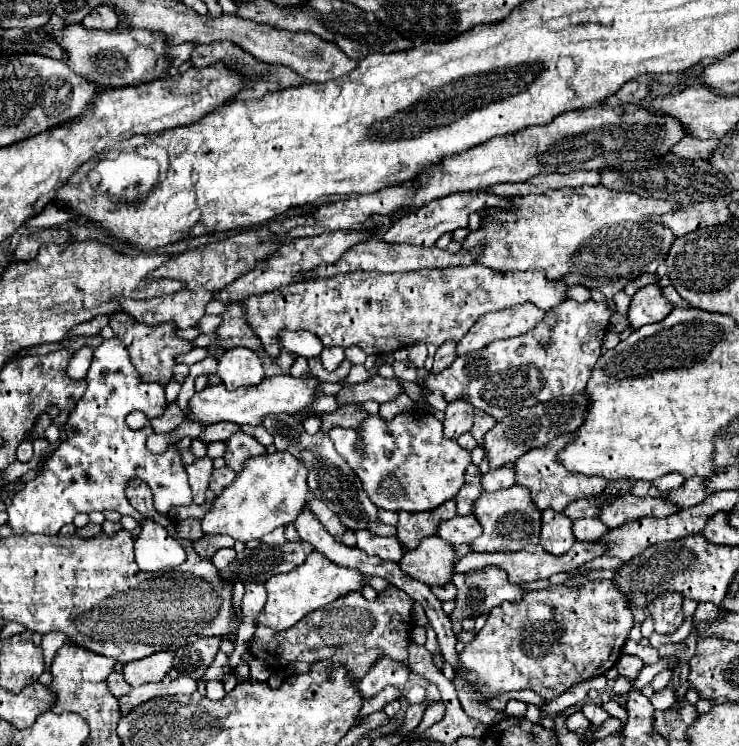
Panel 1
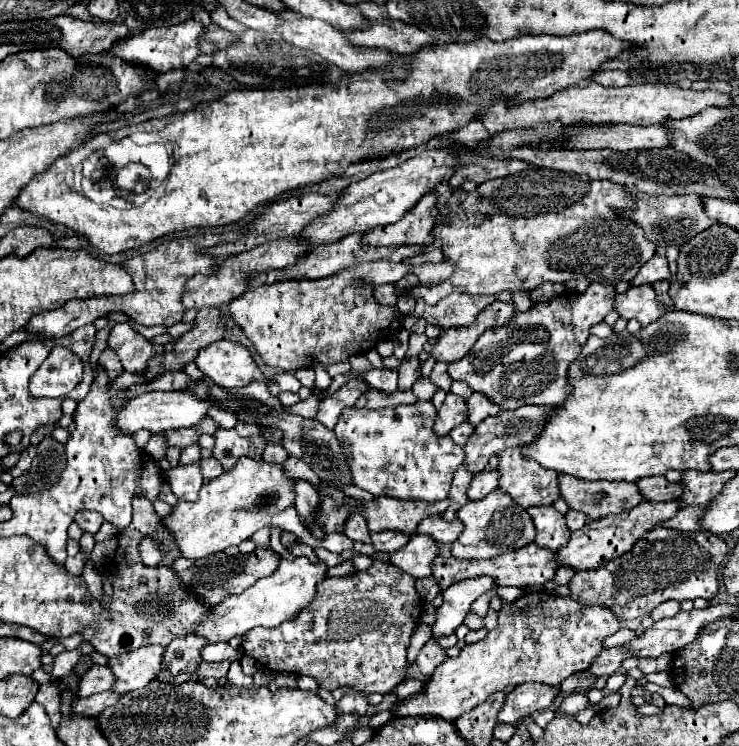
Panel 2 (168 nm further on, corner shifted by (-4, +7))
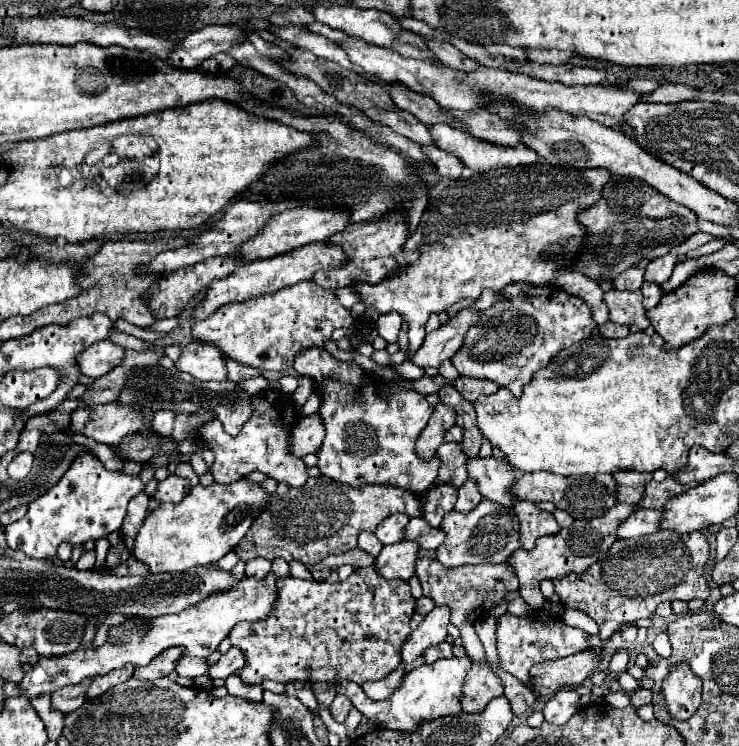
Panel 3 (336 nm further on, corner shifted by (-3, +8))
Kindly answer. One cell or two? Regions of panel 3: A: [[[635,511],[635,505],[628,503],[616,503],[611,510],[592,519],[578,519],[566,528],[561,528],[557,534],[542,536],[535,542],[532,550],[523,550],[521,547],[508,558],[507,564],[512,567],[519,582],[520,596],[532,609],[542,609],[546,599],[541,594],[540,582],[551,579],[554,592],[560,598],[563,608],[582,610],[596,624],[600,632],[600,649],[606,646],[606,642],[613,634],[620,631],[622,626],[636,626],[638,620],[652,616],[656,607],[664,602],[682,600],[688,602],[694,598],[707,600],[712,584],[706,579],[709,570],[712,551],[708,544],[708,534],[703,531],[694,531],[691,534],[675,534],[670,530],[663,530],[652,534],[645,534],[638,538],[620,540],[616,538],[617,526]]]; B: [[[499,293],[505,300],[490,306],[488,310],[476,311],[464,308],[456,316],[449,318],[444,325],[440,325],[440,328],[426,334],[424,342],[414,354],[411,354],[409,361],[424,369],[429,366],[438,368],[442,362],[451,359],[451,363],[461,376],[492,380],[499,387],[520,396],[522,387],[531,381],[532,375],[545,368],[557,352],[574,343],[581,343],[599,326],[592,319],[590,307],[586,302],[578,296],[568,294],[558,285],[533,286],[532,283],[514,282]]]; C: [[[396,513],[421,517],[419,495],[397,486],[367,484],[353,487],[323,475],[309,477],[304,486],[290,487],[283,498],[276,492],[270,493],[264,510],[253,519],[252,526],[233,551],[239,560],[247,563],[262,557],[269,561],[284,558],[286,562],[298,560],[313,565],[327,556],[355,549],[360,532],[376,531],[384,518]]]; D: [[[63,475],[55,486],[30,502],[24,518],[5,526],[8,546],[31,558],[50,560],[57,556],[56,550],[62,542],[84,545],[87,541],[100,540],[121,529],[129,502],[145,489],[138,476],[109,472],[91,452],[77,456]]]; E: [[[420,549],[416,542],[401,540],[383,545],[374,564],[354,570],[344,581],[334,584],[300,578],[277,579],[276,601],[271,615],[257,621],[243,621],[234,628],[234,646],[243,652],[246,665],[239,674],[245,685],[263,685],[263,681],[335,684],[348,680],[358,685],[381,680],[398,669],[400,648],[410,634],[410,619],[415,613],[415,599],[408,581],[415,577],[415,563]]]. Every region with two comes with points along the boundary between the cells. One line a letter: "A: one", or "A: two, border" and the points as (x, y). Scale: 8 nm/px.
A: two, border (616, 538), (609, 548), (585, 570), (565, 573), (560, 577), (551, 579)
B: two, border (479, 311), (476, 319), (464, 333), (459, 348), (451, 356), (451, 359)
C: one
D: one
E: two, border (373, 565), (375, 571), (388, 580), (399, 578), (407, 581)

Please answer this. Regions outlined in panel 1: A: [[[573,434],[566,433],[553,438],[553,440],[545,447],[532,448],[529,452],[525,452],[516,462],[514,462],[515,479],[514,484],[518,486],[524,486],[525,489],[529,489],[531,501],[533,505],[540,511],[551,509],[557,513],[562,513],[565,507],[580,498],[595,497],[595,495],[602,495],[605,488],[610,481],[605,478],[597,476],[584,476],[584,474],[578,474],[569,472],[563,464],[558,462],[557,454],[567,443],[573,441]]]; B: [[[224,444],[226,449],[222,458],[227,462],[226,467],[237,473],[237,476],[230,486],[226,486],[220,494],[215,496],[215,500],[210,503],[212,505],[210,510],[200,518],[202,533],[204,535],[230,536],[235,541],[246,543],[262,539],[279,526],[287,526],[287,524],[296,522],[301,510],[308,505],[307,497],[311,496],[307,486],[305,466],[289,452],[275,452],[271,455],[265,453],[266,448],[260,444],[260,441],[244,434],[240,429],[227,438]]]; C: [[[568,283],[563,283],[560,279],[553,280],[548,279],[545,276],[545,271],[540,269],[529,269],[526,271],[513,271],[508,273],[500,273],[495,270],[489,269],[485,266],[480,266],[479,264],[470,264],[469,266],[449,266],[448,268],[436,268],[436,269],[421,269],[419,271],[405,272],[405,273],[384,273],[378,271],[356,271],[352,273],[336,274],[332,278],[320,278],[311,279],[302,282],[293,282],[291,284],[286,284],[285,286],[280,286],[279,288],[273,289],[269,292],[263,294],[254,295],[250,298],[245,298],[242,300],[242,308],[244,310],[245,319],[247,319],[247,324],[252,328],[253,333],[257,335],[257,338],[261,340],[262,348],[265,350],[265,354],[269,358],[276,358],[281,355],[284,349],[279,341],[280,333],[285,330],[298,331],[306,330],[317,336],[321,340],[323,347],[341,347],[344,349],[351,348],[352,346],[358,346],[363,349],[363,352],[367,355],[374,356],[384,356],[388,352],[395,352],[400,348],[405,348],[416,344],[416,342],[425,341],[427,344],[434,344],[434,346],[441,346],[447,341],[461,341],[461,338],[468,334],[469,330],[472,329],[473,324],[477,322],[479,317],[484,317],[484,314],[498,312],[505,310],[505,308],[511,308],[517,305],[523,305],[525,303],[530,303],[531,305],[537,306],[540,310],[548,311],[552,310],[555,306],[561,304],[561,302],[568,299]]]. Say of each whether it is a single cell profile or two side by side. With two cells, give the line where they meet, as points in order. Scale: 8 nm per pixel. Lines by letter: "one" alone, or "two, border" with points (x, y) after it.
A: one
B: two, border (266, 453), (250, 457), (237, 473)
C: one

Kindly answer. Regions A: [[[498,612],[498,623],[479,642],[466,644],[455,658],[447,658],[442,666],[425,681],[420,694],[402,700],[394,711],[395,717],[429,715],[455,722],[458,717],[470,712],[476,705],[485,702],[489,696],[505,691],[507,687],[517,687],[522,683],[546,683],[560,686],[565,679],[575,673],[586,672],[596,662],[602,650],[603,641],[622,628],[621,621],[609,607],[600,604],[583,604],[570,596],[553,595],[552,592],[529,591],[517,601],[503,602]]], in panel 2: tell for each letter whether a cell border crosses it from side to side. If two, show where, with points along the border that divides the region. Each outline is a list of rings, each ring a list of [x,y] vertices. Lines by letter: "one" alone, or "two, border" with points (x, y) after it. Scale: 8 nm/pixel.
A: one

